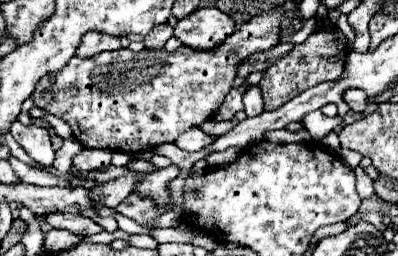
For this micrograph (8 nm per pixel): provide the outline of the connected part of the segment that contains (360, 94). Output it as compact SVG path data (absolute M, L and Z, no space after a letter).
M351 88L351 90L345 92L345 102L347 102L347 106L349 106L351 110L355 110L355 112L365 112L367 106L369 106L367 100L369 100L369 98L367 98L365 92L359 90L359 88Z

